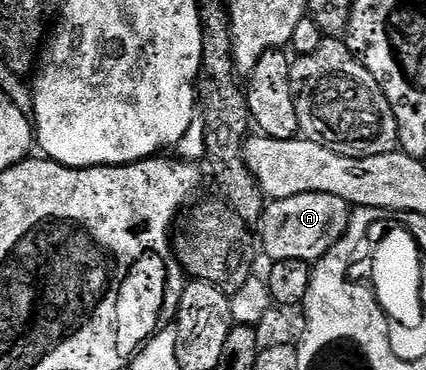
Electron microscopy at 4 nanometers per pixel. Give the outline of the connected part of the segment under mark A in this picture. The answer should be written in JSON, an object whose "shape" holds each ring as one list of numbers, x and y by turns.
{"shape":[[324,192,293,194,293,198,271,200,258,222,259,240,268,261,306,260,317,262,347,233,353,208,347,201]]}

